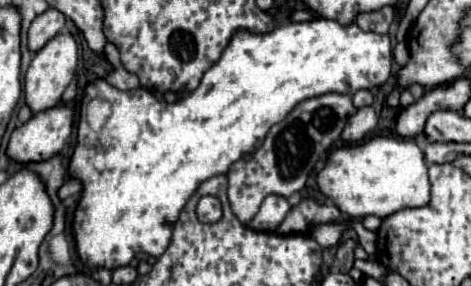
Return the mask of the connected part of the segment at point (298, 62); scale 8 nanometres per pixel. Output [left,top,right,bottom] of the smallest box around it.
[70,16,392,270]

